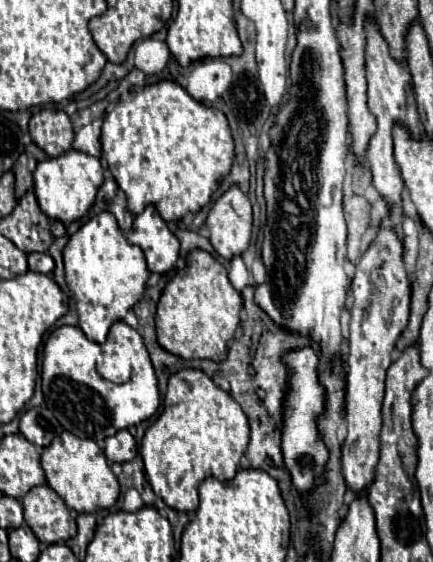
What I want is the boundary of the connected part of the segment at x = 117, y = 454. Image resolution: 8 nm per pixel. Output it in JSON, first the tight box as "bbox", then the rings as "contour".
{"bbox":[104,430,136,462],"contour":[[[118,430],[118,434],[106,440],[104,454],[110,462],[128,462],[136,456],[136,440],[128,430]]]}

